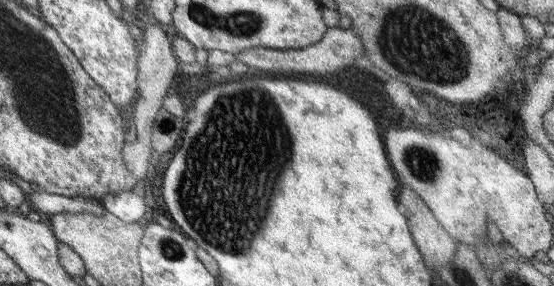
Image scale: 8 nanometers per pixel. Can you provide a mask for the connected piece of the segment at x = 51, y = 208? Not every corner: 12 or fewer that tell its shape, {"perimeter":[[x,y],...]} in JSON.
{"perimeter":[[33,188],[29,203],[35,211],[92,213],[106,211],[99,200],[65,197]]}

